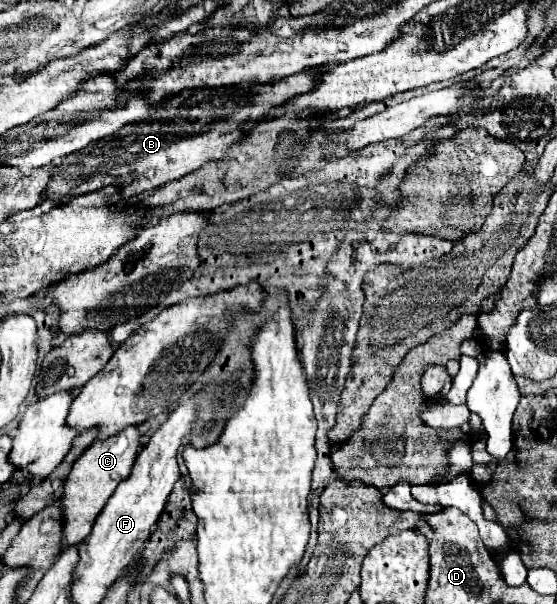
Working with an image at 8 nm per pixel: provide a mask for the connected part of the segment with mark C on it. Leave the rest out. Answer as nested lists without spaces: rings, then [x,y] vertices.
[[[130,426],[118,432],[118,436],[108,436],[106,440],[94,440],[92,446],[74,462],[72,472],[66,478],[66,488],[62,496],[64,520],[66,520],[66,536],[62,542],[62,550],[74,544],[80,544],[94,526],[98,512],[106,506],[106,500],[114,494],[114,488],[130,476],[134,460],[144,446],[144,432],[140,426]]]

